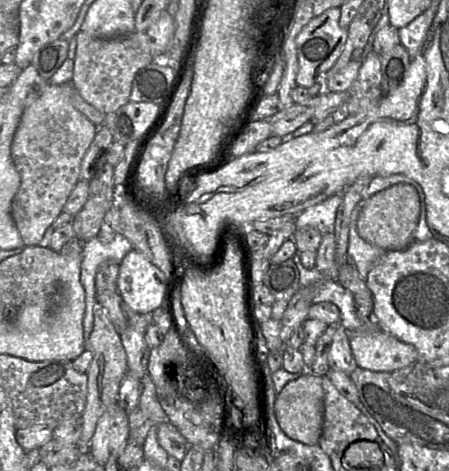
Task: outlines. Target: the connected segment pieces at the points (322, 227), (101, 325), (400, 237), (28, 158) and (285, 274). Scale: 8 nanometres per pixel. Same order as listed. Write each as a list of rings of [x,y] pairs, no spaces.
[[[342,194],[333,195],[324,201],[313,205],[295,216],[297,229],[315,227],[323,235],[334,231],[337,210],[342,202]]]
[[[95,304],[93,316],[93,329],[86,342],[86,350],[90,350],[93,353],[93,357],[86,371],[87,397],[85,409],[82,414],[82,435],[78,444],[82,454],[89,454],[90,452],[90,442],[99,418],[109,406],[118,403],[119,387],[128,372],[127,356],[120,335],[116,331],[103,307]]]
[[[395,184],[375,193],[359,203],[361,210],[357,220],[357,231],[365,241],[386,251],[403,250],[418,241],[416,229],[421,212],[420,196],[408,184]]]
[[[72,82],[61,85],[49,83],[43,94],[24,109],[14,134],[11,157],[21,183],[12,200],[11,214],[26,247],[37,246],[46,229],[62,212],[68,196],[79,181],[82,159],[99,128],[74,108],[70,99],[72,90]]]
[[[288,259],[278,264],[271,263],[262,283],[270,290],[276,300],[289,302],[301,288],[299,280],[297,265],[292,259]]]

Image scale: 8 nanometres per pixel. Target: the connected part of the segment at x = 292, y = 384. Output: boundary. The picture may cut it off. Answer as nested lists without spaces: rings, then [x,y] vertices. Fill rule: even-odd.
[[[306,369],[306,372],[303,373],[303,375],[288,382],[282,389],[281,393],[276,397],[275,415],[279,426],[289,438],[305,445],[318,444],[322,433],[324,419],[324,390],[322,381],[323,377],[312,374],[308,369]]]

